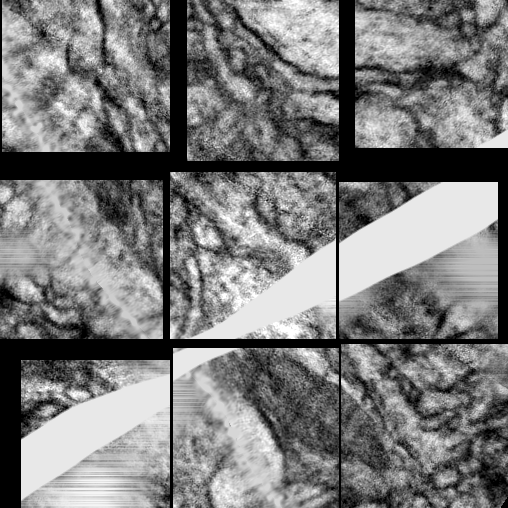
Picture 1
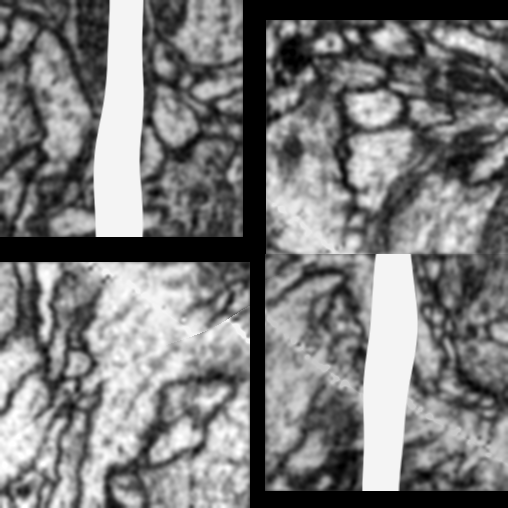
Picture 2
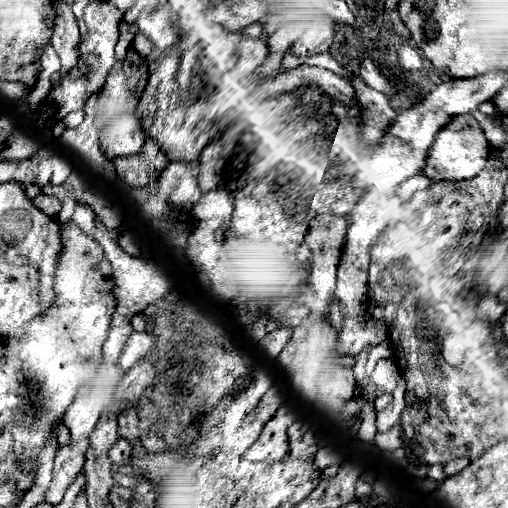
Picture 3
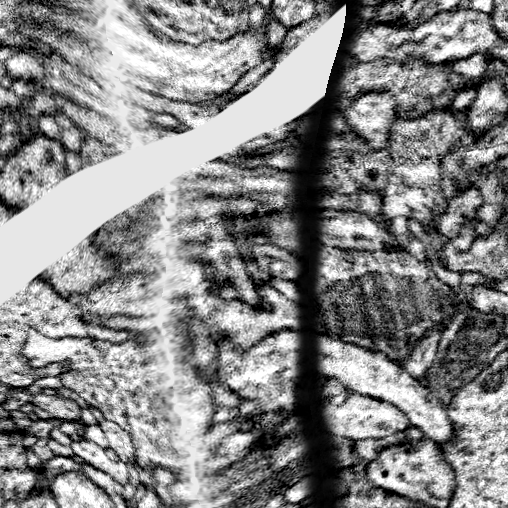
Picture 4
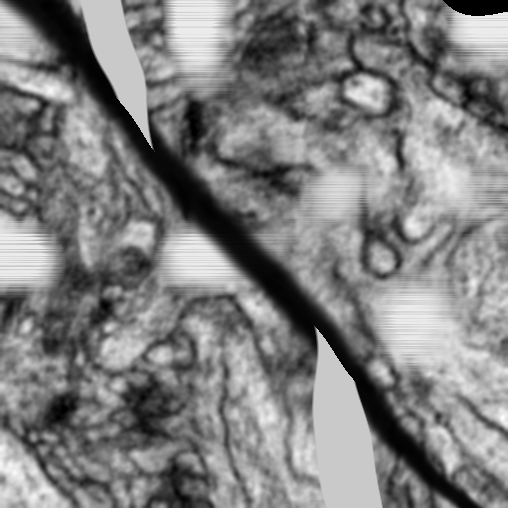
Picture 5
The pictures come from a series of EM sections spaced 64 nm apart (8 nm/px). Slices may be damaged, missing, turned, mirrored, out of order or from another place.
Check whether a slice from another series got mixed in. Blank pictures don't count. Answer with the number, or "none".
none

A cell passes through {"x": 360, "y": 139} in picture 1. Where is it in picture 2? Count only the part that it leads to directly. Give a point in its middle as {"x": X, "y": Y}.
{"x": 385, "y": 157}

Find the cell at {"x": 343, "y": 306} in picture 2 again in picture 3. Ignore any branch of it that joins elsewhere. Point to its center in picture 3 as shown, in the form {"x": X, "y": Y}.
{"x": 338, "y": 385}

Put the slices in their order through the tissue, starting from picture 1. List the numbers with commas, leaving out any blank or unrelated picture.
1, 4, 3, 5, 2

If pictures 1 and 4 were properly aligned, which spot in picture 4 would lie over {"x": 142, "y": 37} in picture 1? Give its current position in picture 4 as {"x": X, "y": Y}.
{"x": 96, "y": 239}

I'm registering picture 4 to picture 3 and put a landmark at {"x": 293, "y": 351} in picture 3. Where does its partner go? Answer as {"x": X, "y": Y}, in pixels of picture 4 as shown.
{"x": 212, "y": 308}

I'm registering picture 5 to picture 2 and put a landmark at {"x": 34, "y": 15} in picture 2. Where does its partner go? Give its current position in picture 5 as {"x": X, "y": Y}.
{"x": 152, "y": 54}

